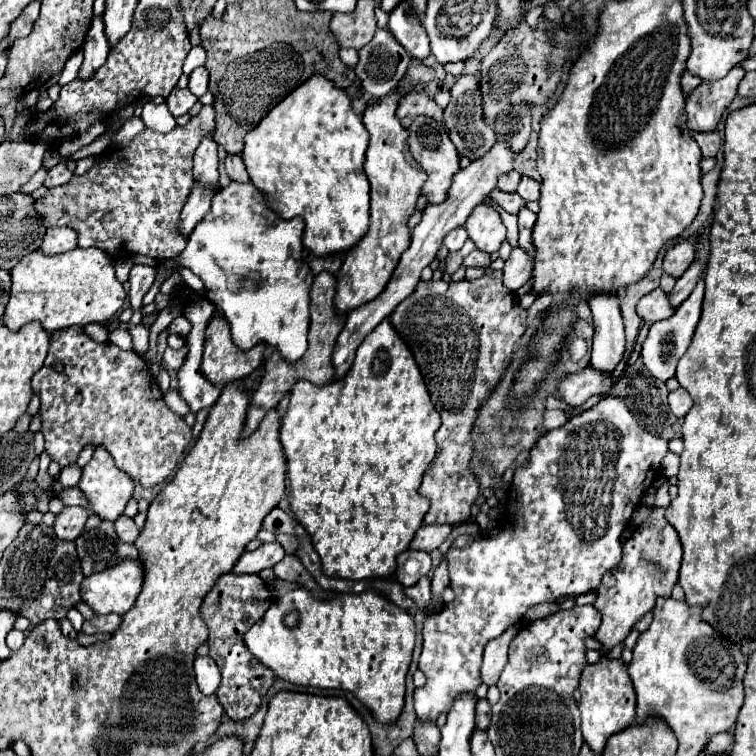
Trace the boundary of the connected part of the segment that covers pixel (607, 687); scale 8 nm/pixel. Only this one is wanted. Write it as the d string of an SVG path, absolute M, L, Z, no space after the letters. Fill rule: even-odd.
M600 657L598 663L584 667L578 689L582 695L578 707L582 713L584 741L592 747L592 751L600 753L612 733L618 733L636 721L636 693L628 675L628 665L622 659Z

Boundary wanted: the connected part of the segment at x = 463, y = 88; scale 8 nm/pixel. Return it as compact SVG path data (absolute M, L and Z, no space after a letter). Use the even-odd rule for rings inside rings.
M462 75L456 81L456 85L450 89L450 93L452 93L452 99L450 99L448 107L444 109L444 121L446 121L446 129L450 133L450 139L456 145L458 153L462 153L470 159L478 159L496 141L494 129L482 121L482 97L480 97L480 89L478 89L478 77Z

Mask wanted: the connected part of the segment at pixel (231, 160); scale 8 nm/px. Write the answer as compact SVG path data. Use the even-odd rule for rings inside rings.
M228 155L228 157L226 157L226 173L228 173L228 177L234 179L234 181L240 181L240 183L250 181L248 171L246 171L246 167L244 167L242 155Z

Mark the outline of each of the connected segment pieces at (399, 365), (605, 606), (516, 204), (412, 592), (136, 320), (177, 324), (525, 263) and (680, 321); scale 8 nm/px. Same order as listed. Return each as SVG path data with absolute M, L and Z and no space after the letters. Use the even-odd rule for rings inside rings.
M384 319L366 339L360 343L356 351L356 359L350 367L350 371L332 383L326 383L326 387L316 387L314 383L300 381L296 387L292 387L292 397L288 411L282 419L282 429L280 429L280 441L288 459L288 479L290 479L290 509L294 511L296 519L304 525L304 529L312 535L312 543L322 559L324 573L328 577L338 577L338 579L368 579L368 577L384 577L394 573L396 569L396 555L408 549L408 543L412 541L414 533L422 525L422 517L428 511L428 499L420 497L418 487L422 483L422 475L426 467L432 463L436 455L436 441L434 433L440 427L440 415L436 407L430 401L430 393L424 387L424 379L420 369L416 367L416 359L412 359L412 351L404 347L404 339L394 331L392 323Z
M652 507L648 519L634 531L634 535L624 543L622 561L616 569L608 571L602 577L598 591L598 599L594 607L602 613L602 625L596 631L596 639L612 649L622 643L634 623L648 611L652 611L656 597L670 597L672 587L678 581L678 571L682 563L682 545L676 529L664 517L666 507Z
M494 189L494 191L490 193L490 199L492 199L494 203L498 203L502 209L506 209L508 213L512 213L512 215L516 215L522 205L526 205L526 201L524 201L518 193L504 193L504 191L500 191L500 189Z
M422 576L418 584L412 587L404 588L405 594L410 597L422 611L427 610L427 607L432 602L431 596L431 581L429 581L428 576Z
M134 265L130 269L130 305L134 309L134 315L132 315L130 321L127 324L121 325L124 329L128 330L129 327L136 326L142 322L142 313L140 313L140 307L142 307L142 297L148 293L148 289L152 287L156 279L156 271L148 265Z
M182 315L182 317L174 319L172 325L168 325L168 331L172 331L172 333L180 333L182 337L186 337L188 331L190 331L190 323L188 323L188 319Z
M514 247L502 271L504 271L504 285L510 291L516 291L532 279L532 257L522 247Z
M704 279L698 281L696 289L692 291L692 295L680 303L680 307L676 307L674 315L668 319L662 319L662 323L652 323L648 337L642 345L642 361L646 365L646 369L656 377L656 379L670 379L676 373L676 365L682 359L682 355L686 353L686 349L692 343L692 335L696 331L696 325L700 321L700 307L702 307L702 297L704 297Z

